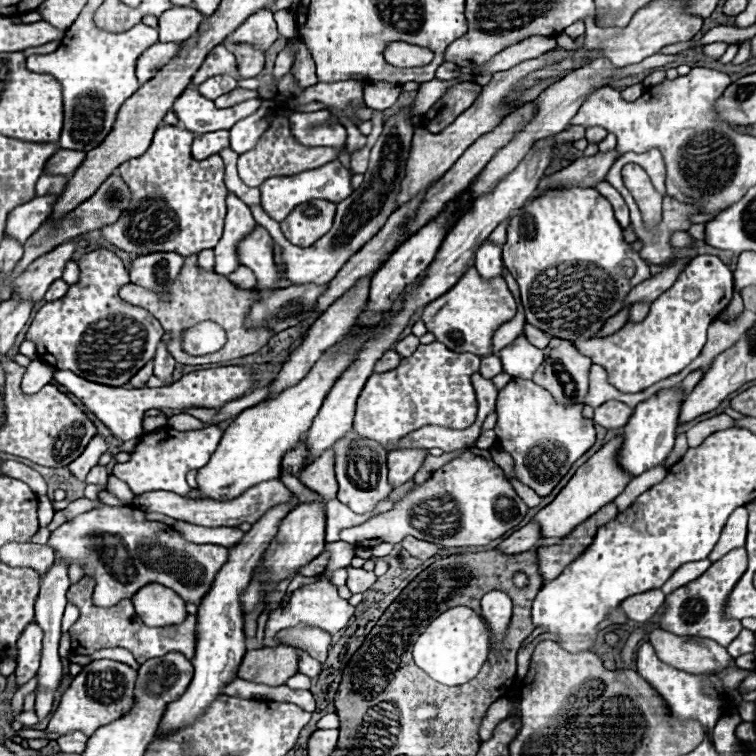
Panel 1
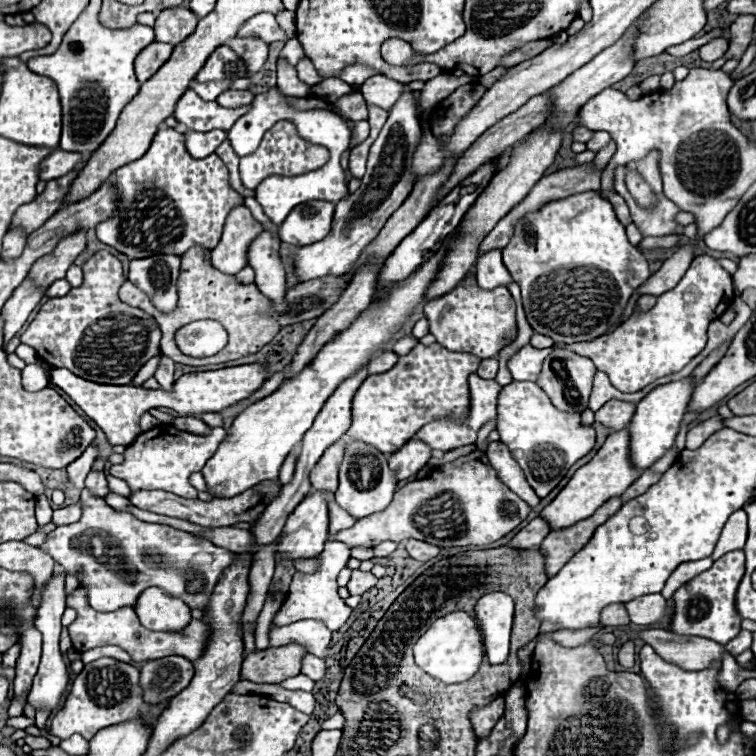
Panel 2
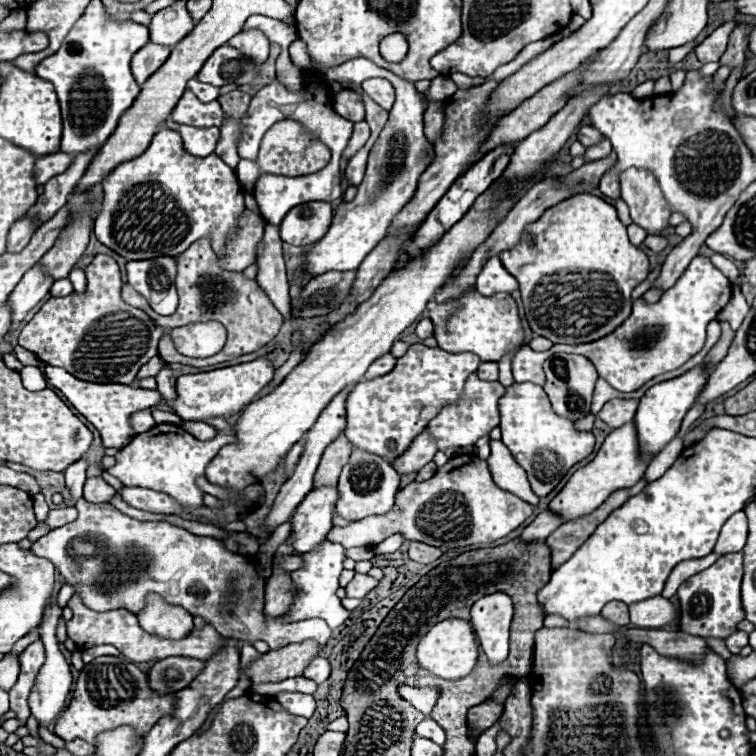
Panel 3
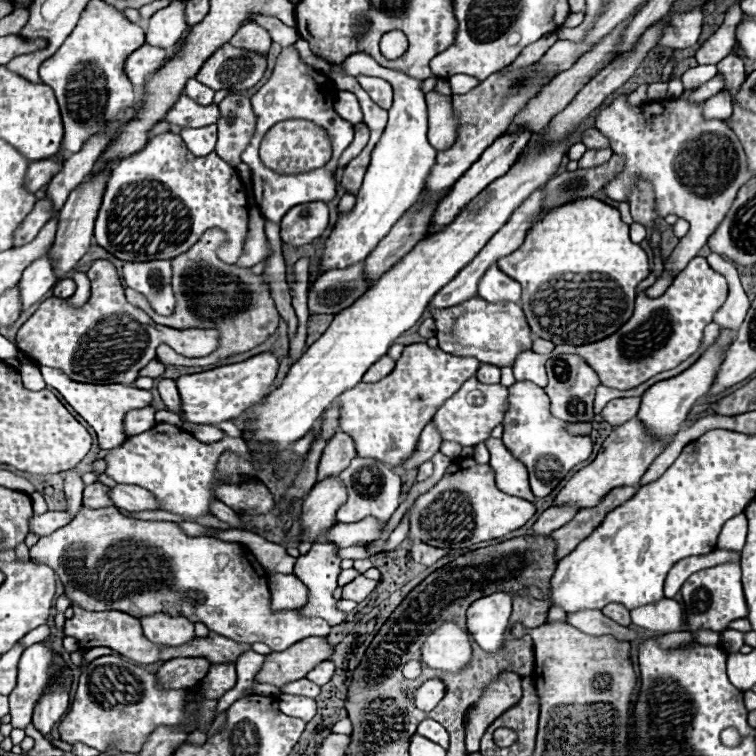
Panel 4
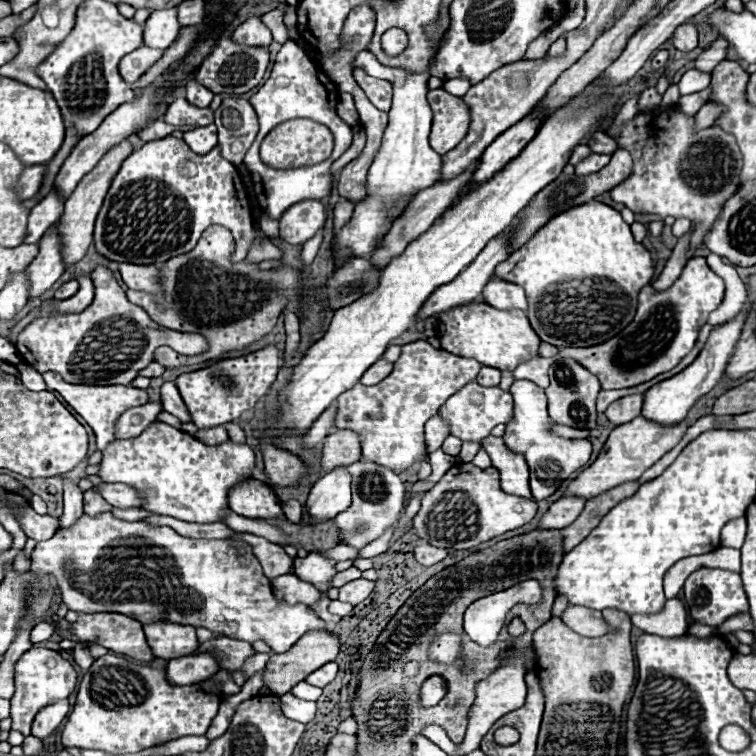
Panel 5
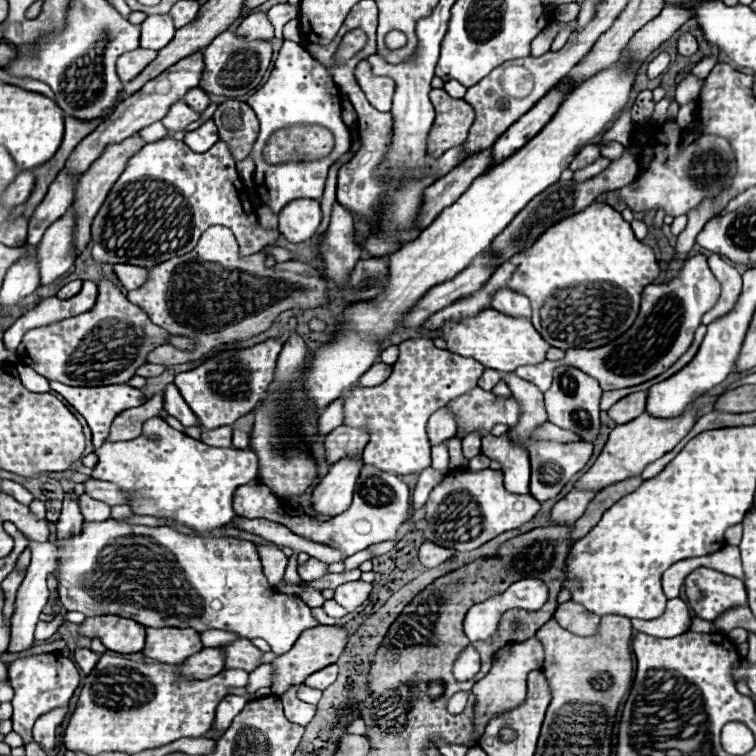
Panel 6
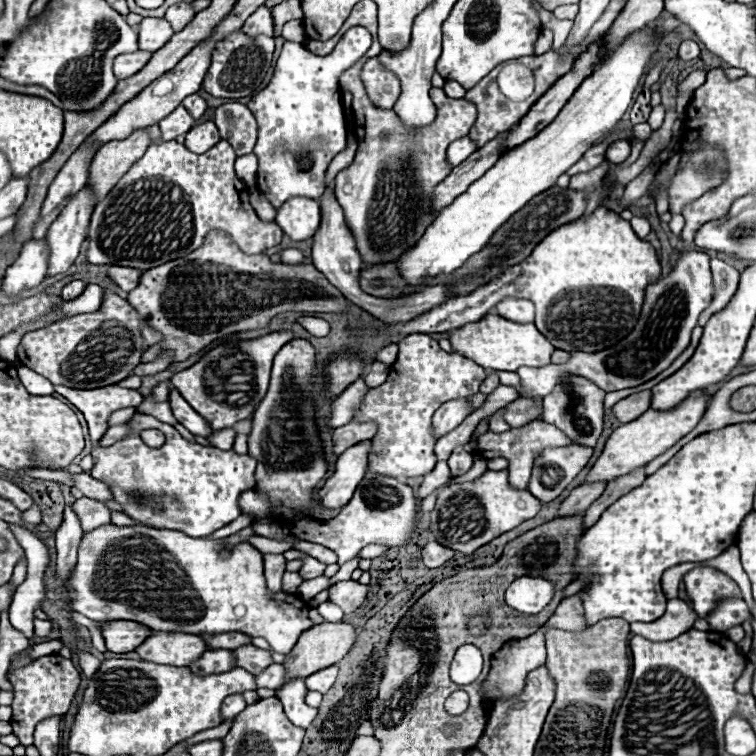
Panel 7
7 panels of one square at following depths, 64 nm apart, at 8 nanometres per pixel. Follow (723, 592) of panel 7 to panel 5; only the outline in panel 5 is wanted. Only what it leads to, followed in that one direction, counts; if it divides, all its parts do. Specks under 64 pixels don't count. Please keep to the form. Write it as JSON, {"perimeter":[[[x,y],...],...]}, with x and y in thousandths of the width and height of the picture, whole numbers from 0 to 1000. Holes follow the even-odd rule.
{"perimeter":[[[926,751],[918,759],[913,759],[905,772],[905,796],[910,802],[915,823],[944,828],[944,831],[950,831],[966,815],[989,810],[989,794],[981,778],[979,759],[952,751]]]}

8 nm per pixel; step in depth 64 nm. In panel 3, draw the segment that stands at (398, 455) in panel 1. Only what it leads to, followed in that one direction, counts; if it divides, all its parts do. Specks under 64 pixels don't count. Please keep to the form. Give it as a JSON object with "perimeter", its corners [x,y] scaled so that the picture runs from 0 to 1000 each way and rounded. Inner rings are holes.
{"perimeter":[[[558,571],[553,579],[548,579],[548,587],[540,590],[537,601],[529,601],[519,611],[519,616],[529,630],[542,627],[542,624],[553,624],[558,616],[571,611],[577,598],[579,598],[579,593],[577,593],[574,579],[569,579],[563,571]]]}

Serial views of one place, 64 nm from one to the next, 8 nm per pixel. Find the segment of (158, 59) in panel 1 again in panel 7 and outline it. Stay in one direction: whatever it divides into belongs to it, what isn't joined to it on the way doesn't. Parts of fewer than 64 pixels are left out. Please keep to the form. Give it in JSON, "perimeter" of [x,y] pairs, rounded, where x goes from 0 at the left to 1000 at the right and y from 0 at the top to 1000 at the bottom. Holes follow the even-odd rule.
{"perimeter":[[[183,66],[183,69],[175,69],[175,71],[159,71],[151,79],[151,98],[153,98],[153,103],[161,106],[161,103],[177,101],[183,93],[188,93],[188,87],[193,87],[198,74],[201,71],[193,71],[193,66]]]}

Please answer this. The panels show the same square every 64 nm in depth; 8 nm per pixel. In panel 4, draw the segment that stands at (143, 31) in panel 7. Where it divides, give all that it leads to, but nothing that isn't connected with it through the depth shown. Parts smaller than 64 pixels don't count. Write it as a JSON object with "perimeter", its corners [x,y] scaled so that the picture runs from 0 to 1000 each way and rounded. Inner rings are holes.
{"perimeter":[[[228,3],[225,8],[209,13],[198,24],[198,32],[193,37],[196,58],[212,61],[220,66],[228,66],[235,58],[241,45],[251,40],[251,34],[246,34],[246,21],[243,21],[241,8],[243,3]]]}

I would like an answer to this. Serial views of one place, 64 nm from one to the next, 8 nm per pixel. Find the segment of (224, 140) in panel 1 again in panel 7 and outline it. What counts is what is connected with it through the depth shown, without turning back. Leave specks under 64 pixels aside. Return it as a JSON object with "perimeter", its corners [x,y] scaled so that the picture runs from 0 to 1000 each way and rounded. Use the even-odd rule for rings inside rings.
{"perimeter":[[[270,161],[262,164],[257,169],[251,169],[251,175],[246,177],[246,196],[257,204],[270,204],[272,198],[278,198],[278,193],[283,193],[291,185],[288,169],[283,167],[283,161]]]}

